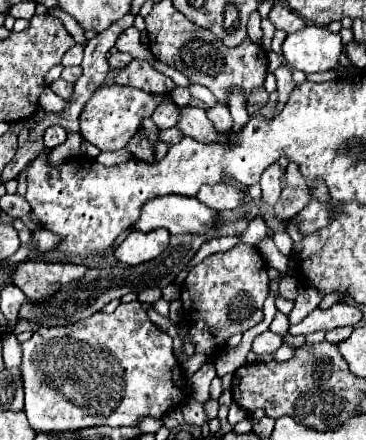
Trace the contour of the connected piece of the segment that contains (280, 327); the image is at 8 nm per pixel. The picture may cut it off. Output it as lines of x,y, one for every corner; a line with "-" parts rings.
277,311
277,315
275,315
275,319
273,319
273,323
271,323
271,327
269,327
271,331
275,331
275,333
279,333
279,335
285,335
287,331
289,331
289,321
287,321
287,315
283,315
281,311

